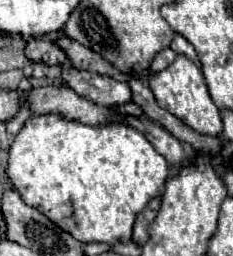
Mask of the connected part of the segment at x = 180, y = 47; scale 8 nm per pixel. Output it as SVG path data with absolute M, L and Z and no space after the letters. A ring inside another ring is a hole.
M175 34L175 36L173 36L171 50L175 50L177 54L185 54L187 58L191 58L191 60L199 66L199 60L197 60L197 52L195 52L195 48L193 48L193 46L191 46L181 34Z

